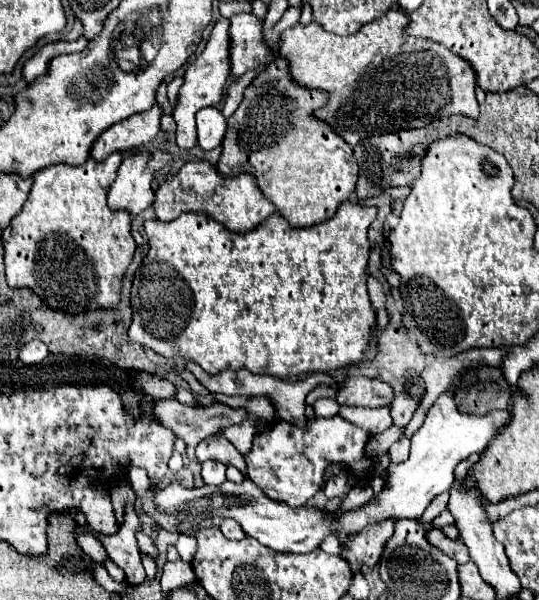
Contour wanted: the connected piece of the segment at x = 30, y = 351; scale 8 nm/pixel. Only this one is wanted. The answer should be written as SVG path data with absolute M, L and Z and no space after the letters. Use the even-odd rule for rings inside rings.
M28 341L20 349L20 361L26 365L36 365L42 359L46 359L46 355L48 355L48 347L42 341Z

